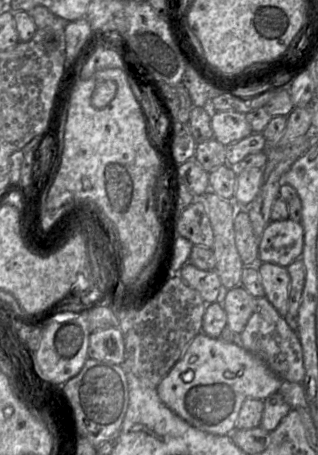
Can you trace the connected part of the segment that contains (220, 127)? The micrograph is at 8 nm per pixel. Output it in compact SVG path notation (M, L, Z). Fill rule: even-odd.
M236 111L212 112L213 138L224 146L239 141L253 133L246 113Z

